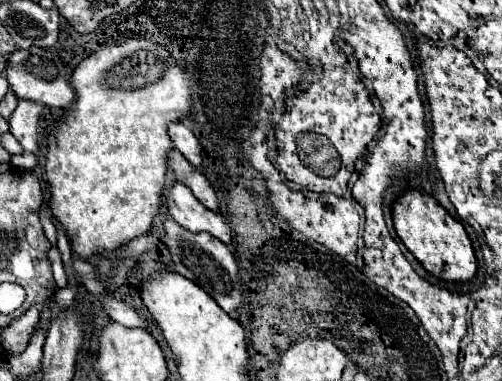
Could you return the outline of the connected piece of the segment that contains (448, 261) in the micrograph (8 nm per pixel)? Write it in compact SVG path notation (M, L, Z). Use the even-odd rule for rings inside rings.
M405 190L393 202L393 226L407 250L429 274L449 282L465 282L475 276L477 260L463 224L457 222L433 196L419 190Z

